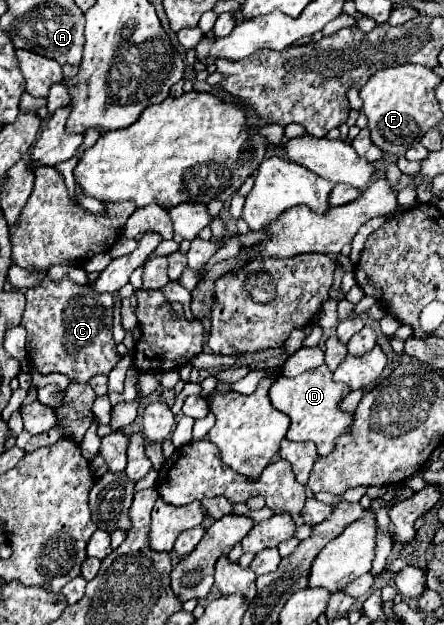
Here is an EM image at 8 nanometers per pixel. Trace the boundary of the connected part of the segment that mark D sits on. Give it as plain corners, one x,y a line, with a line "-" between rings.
322,364
314,370
306,370
296,378
280,376
270,388
270,400
276,410
284,412
290,418
286,438
292,442
312,440
318,446
318,454
326,456
334,450
334,440
344,434
344,430
348,430
348,426
352,424
352,416
340,410
340,402
348,392
348,386
334,382
332,372
326,364

